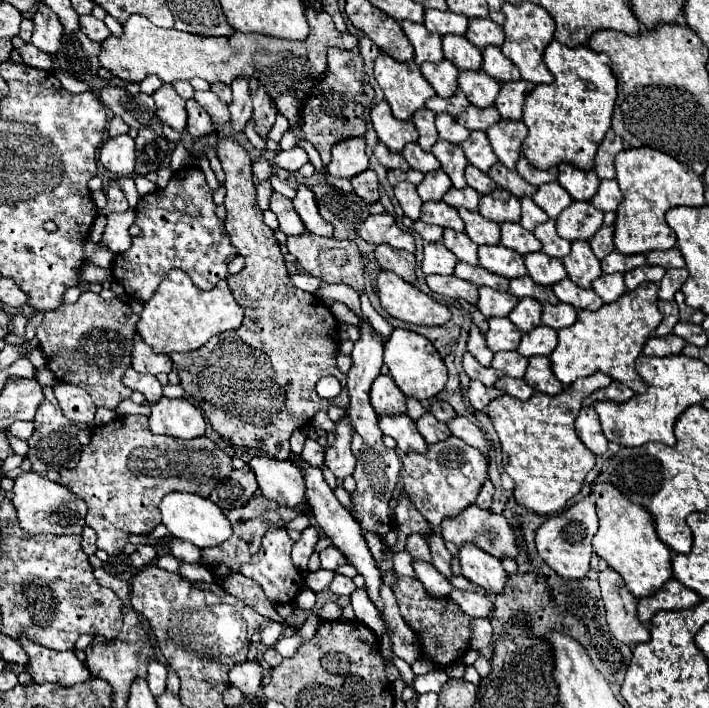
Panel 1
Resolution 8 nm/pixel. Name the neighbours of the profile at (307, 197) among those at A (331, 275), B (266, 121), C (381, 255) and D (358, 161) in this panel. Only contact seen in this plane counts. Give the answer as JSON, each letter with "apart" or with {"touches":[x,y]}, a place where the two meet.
{"A":{"touches":[319,235]},"B":"apart","C":"apart","D":"apart"}

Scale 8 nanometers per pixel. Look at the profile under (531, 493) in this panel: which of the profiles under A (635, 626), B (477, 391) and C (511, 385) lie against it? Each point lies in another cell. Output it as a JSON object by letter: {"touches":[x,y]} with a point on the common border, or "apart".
{"A":"apart","B":{"touches":[492,400]},"C":{"touches":[517,397]}}

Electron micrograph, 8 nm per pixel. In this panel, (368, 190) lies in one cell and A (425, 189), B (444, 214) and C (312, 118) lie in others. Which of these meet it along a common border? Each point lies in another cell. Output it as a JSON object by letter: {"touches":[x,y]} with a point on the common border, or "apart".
{"A":"apart","B":"apart","C":"apart"}

